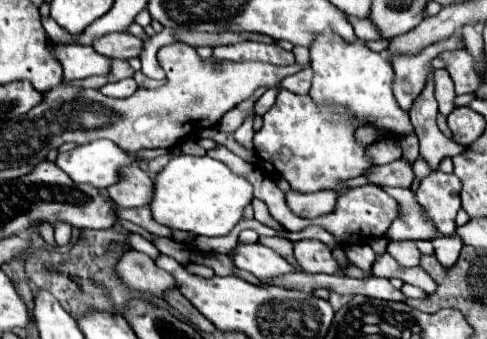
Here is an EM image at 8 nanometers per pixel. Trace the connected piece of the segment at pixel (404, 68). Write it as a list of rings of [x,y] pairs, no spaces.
[[[456,32],[450,40],[444,40],[442,44],[438,42],[436,46],[428,46],[416,56],[394,56],[392,58],[392,68],[396,72],[394,80],[394,96],[398,104],[408,112],[414,98],[422,92],[424,82],[428,78],[430,70],[430,60],[440,54],[440,50],[450,50],[454,46],[462,46],[462,34]]]

